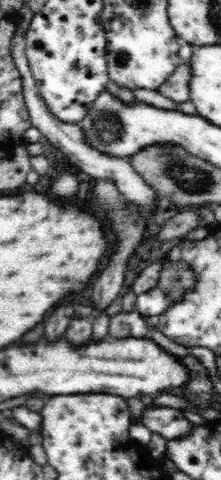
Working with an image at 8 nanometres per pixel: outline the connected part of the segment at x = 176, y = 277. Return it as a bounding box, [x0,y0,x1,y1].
[137,260,196,319]

